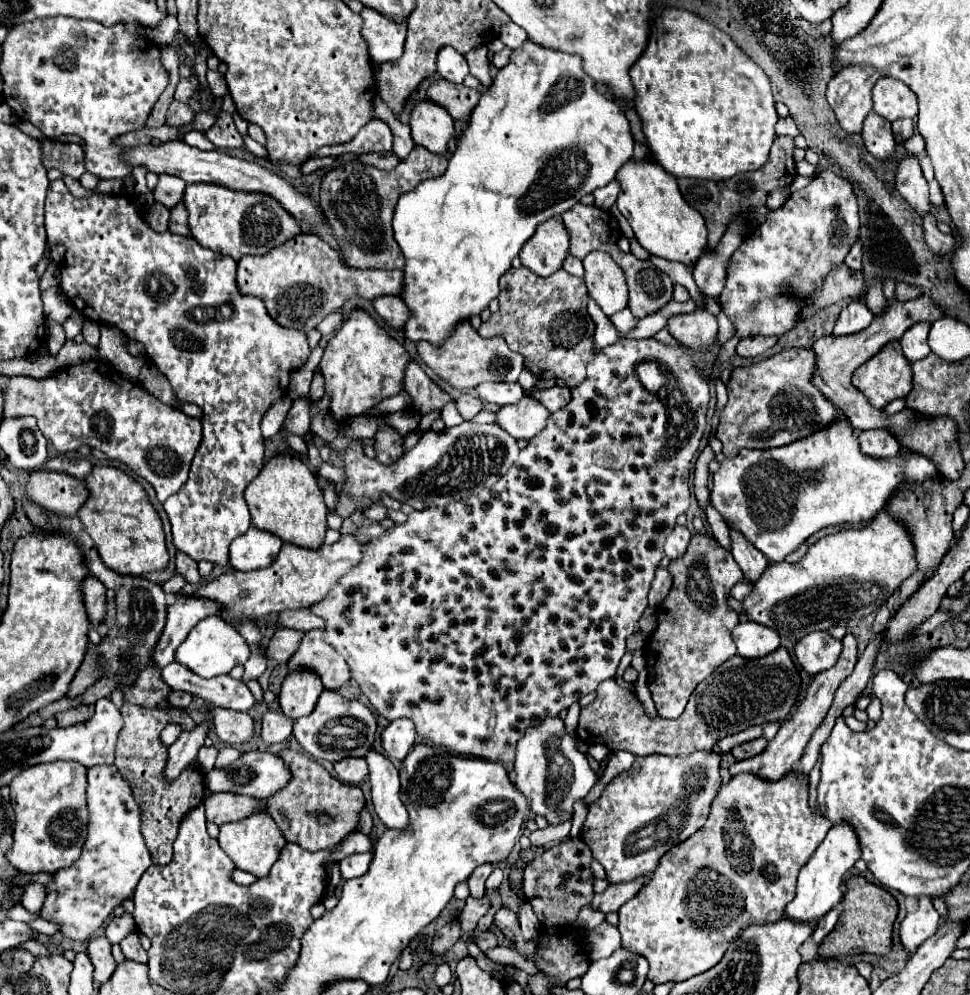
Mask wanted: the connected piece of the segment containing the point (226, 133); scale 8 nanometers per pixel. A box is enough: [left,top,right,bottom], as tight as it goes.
[205,114,243,148]

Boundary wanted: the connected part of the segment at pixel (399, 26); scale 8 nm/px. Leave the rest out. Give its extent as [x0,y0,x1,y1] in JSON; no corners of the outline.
[361,8,407,64]

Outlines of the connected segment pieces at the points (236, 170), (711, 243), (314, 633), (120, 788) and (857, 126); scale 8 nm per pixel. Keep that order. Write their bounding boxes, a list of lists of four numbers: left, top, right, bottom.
[[123,140,323,224],[677,136,795,254],[289,630,351,690],[41,766,151,940],[827,68,879,134]]

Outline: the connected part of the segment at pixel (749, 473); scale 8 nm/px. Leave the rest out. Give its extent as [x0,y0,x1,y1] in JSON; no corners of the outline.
[711,410,939,562]

